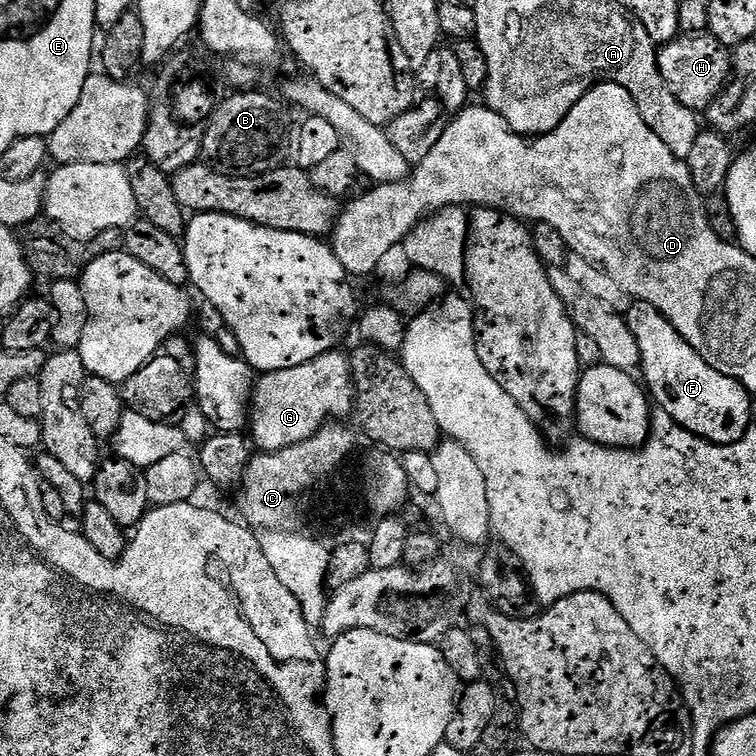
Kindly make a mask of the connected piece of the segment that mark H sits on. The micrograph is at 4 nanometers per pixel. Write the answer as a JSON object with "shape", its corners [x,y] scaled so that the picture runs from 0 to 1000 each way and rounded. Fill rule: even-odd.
{"shape":[[[939,45],[901,46],[869,67],[868,81],[886,124],[892,124],[902,140],[922,151],[940,143],[943,135],[952,131],[959,120],[958,110],[971,95],[971,79],[964,65]]]}

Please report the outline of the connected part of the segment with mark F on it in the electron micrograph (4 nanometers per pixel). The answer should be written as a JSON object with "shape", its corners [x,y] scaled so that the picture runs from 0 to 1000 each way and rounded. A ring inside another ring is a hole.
{"shape":[[[841,399],[832,406],[828,422],[844,450],[849,503],[854,519],[872,544],[886,548],[907,569],[942,587],[970,587],[996,565],[995,529],[989,515],[960,495],[950,495],[897,442],[897,437],[865,405]]]}

